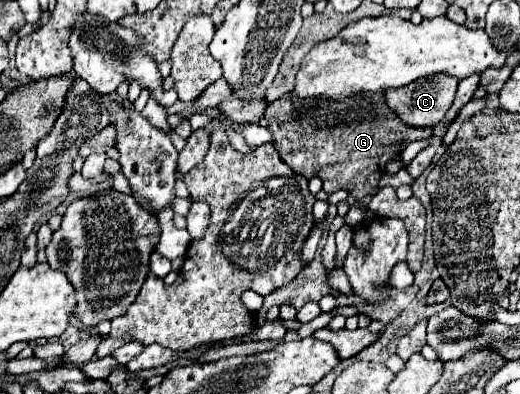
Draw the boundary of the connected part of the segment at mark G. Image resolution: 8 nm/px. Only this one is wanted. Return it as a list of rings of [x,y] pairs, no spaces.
[[[292,92],[284,94],[282,98],[270,102],[266,106],[266,112],[262,114],[260,126],[268,128],[274,136],[272,144],[282,156],[282,160],[298,174],[312,178],[318,176],[324,182],[324,190],[336,192],[336,190],[348,190],[356,200],[374,196],[378,190],[378,180],[386,172],[386,164],[396,158],[410,142],[416,140],[430,140],[432,128],[414,128],[404,124],[386,104],[384,92],[360,92],[350,96],[348,100],[318,100],[318,98],[302,98],[294,100]]]

